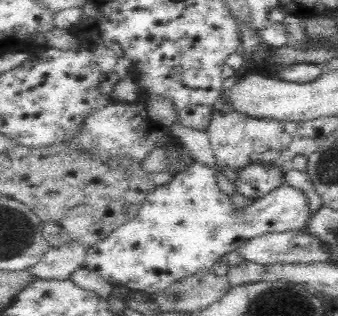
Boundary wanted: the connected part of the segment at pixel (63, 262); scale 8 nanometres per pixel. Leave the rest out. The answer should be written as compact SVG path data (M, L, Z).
M68 240L61 247L49 248L42 257L27 268L32 280L68 280L71 274L85 264L87 250L78 241Z

